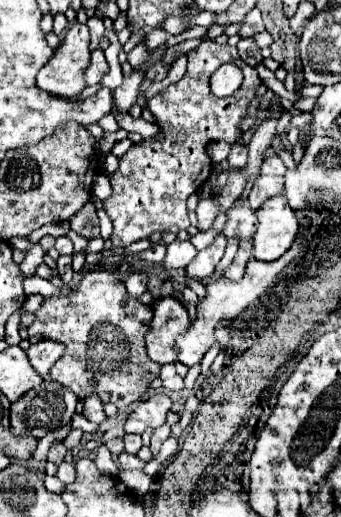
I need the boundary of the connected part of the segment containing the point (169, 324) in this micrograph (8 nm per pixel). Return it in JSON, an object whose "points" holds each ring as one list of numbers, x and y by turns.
{"points":[[161,298,153,304,151,332,147,334,147,354,157,364,175,362,175,340,189,328,189,312,177,298]]}

